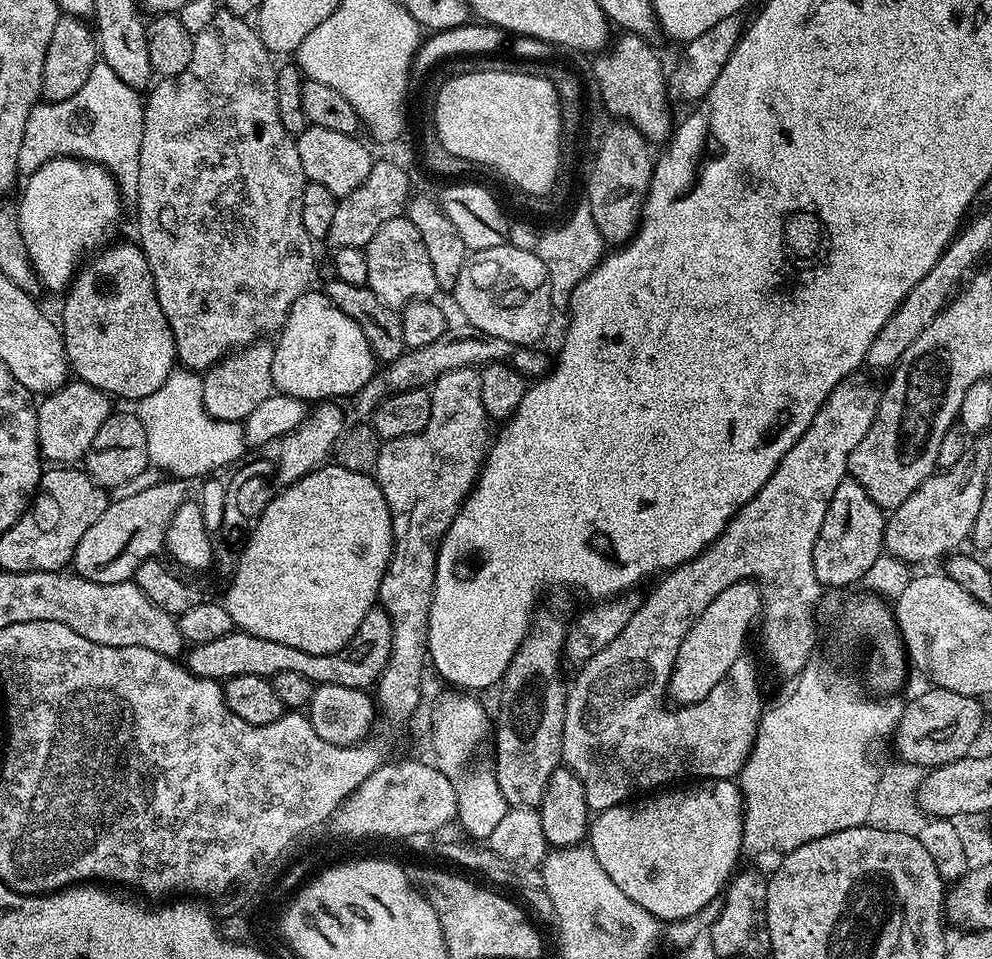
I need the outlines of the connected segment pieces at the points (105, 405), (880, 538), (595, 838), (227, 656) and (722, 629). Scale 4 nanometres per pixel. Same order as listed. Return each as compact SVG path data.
M73 379L62 385L56 392L49 392L39 401L36 408L36 425L38 426L38 446L45 461L56 466L72 466L83 461L90 450L90 442L102 430L102 422L110 418L114 411L113 397L86 382Z
M846 478L834 490L834 498L830 498L830 506L826 510L826 518L822 518L822 530L818 530L818 538L814 542L814 574L818 582L825 588L844 588L855 580L860 580L871 573L874 565L881 559L884 552L884 526L886 523L885 509L879 508L869 498L866 490L858 486L858 482Z
M735 779L688 782L683 786L672 786L667 790L657 791L655 794L633 799L631 802L616 804L613 808L607 808L605 812L599 813L591 821L590 846L594 850L594 858L598 858L599 864L602 865L602 870L606 870L606 874L610 874L614 886L618 886L618 890L622 890L622 894L626 894L626 898L630 898L630 902L638 902L638 906L642 906L642 910L658 917L661 922L688 920L691 916L698 915L715 896L717 899L737 871L736 863L739 862L740 856L742 857L744 846L744 797L740 795L739 783Z
M373 606L366 614L366 618L362 618L362 626L358 626L354 638L350 638L350 642L346 642L346 646L342 646L342 650L337 652L315 656L314 654L306 654L306 650L294 650L294 646L286 646L283 642L270 642L270 638L258 638L249 632L233 630L230 634L226 634L226 638L191 645L186 652L186 657L188 656L186 667L189 672L192 672L198 678L206 678L217 682L223 682L242 674L271 678L274 674L290 674L295 671L297 674L304 675L305 678L310 678L310 682L314 685L329 684L330 686L346 686L347 688L368 690L380 679L382 670L390 658L391 649L392 623L390 618L384 613L383 608Z
M740 580L734 586L722 590L722 594L718 594L718 598L714 598L714 602L702 610L694 626L690 626L686 638L682 638L682 646L678 646L678 658L674 658L668 679L667 695L671 699L673 696L676 699L673 701L680 706L706 698L706 694L710 694L710 690L714 690L714 686L726 678L726 670L730 670L730 666L734 666L734 662L745 655L744 643L748 640L748 627L752 619L754 624L761 612L760 589L753 581Z

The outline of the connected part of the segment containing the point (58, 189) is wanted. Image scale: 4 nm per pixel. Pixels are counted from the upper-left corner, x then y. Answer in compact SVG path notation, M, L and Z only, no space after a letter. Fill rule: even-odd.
M77 159L48 161L27 177L23 184L24 193L20 196L20 208L18 207L20 226L24 230L22 242L26 242L28 257L41 285L52 292L63 293L78 271L78 265L81 263L80 256L87 257L103 249L113 239L112 231L120 220L121 192L114 176L107 169L101 165L85 163Z

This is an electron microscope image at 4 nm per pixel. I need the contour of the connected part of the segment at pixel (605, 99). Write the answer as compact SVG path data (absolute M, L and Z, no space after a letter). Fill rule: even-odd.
M620 34L615 40L616 37L610 44L612 52L605 51L593 59L597 59L592 64L592 76L596 79L600 100L605 110L616 116L612 118L632 125L649 145L663 145L674 131L665 69L660 69L660 60L645 37Z

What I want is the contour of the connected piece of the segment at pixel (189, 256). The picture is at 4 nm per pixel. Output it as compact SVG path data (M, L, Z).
M218 10L214 18L210 18L210 26L194 37L194 58L190 58L190 66L177 76L157 79L143 101L145 120L138 163L138 190L134 199L136 220L140 223L138 243L152 271L158 306L162 306L162 314L166 314L166 322L170 322L174 334L177 361L197 374L207 372L225 356L261 338L271 337L271 332L272 335L279 333L298 298L313 287L316 252L312 249L315 247L310 234L306 234L306 226L302 226L302 194L306 177L298 158L296 141L286 126L282 126L282 118L278 118L277 67L273 54L263 45L257 29L245 17Z

